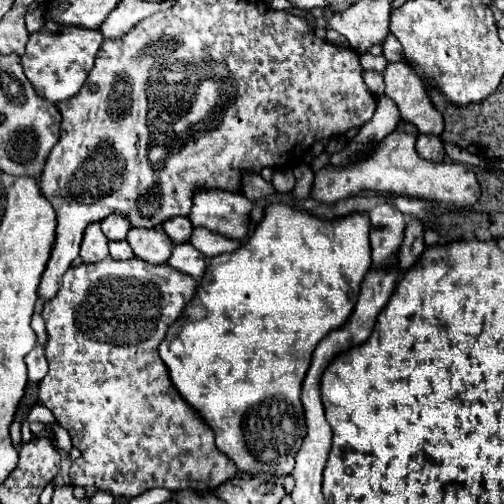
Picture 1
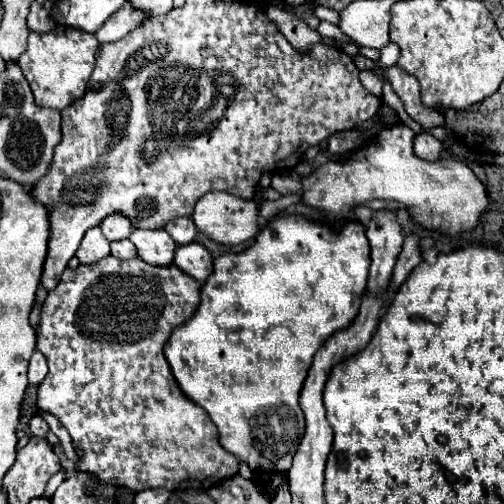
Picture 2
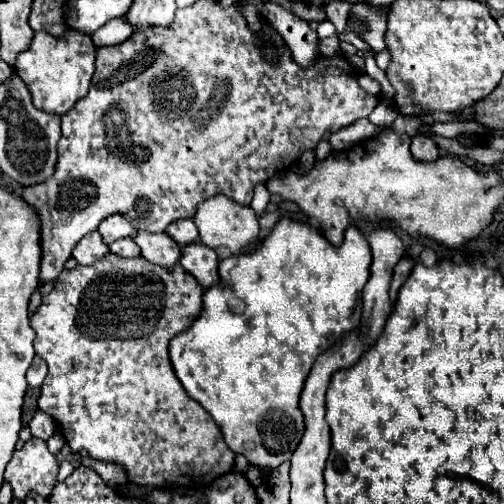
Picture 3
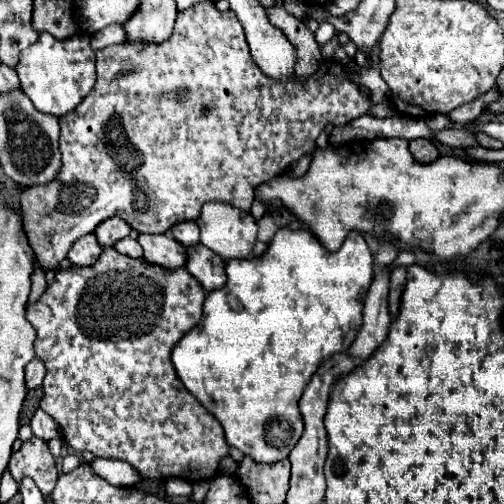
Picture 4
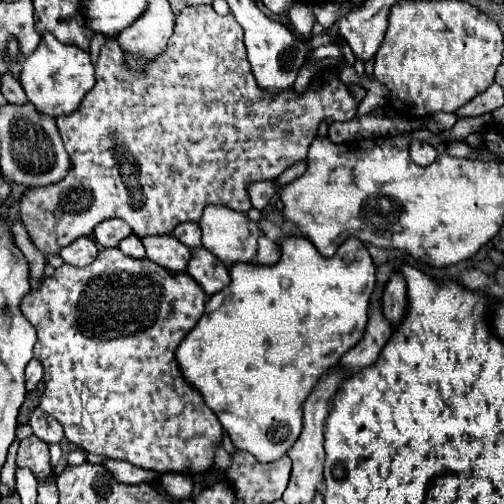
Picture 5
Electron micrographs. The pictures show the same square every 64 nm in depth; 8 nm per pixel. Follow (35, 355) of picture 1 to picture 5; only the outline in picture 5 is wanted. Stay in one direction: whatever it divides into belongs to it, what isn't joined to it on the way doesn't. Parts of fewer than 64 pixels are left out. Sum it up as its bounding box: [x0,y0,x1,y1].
[26,360,42,390]

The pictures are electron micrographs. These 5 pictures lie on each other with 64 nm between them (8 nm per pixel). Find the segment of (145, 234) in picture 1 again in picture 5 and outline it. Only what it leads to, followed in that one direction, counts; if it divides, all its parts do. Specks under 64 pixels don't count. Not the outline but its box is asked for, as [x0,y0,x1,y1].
[142,234,192,272]

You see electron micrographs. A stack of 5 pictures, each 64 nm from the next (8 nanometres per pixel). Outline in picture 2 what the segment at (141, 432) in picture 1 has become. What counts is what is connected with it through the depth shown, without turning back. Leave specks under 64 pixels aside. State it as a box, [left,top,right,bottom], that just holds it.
[36,256,238,492]

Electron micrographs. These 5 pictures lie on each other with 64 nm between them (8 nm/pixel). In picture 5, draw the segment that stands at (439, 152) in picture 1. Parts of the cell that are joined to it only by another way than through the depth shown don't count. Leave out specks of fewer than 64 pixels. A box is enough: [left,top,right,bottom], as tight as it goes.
[410,140,438,166]

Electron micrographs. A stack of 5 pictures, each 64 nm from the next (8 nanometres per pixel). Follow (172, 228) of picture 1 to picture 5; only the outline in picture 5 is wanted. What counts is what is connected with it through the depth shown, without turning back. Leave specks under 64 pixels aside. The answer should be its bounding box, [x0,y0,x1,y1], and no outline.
[174,222,202,248]

